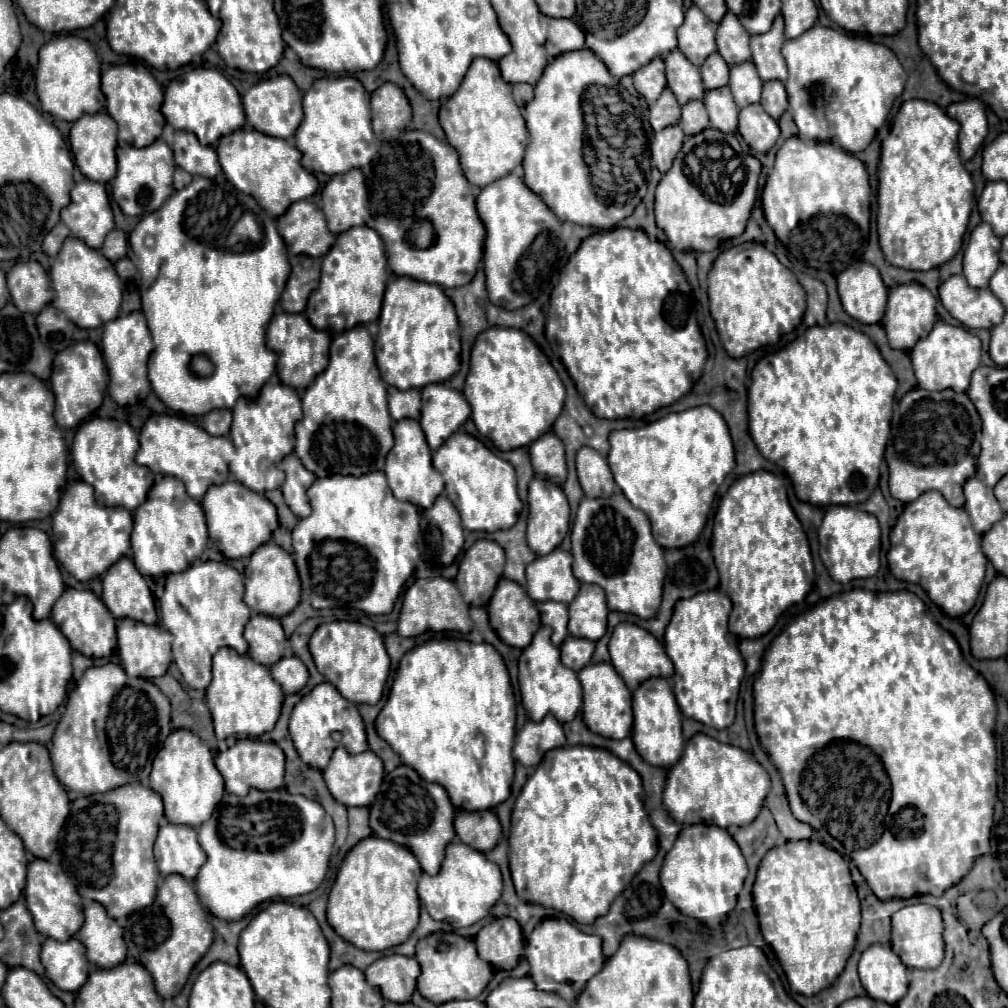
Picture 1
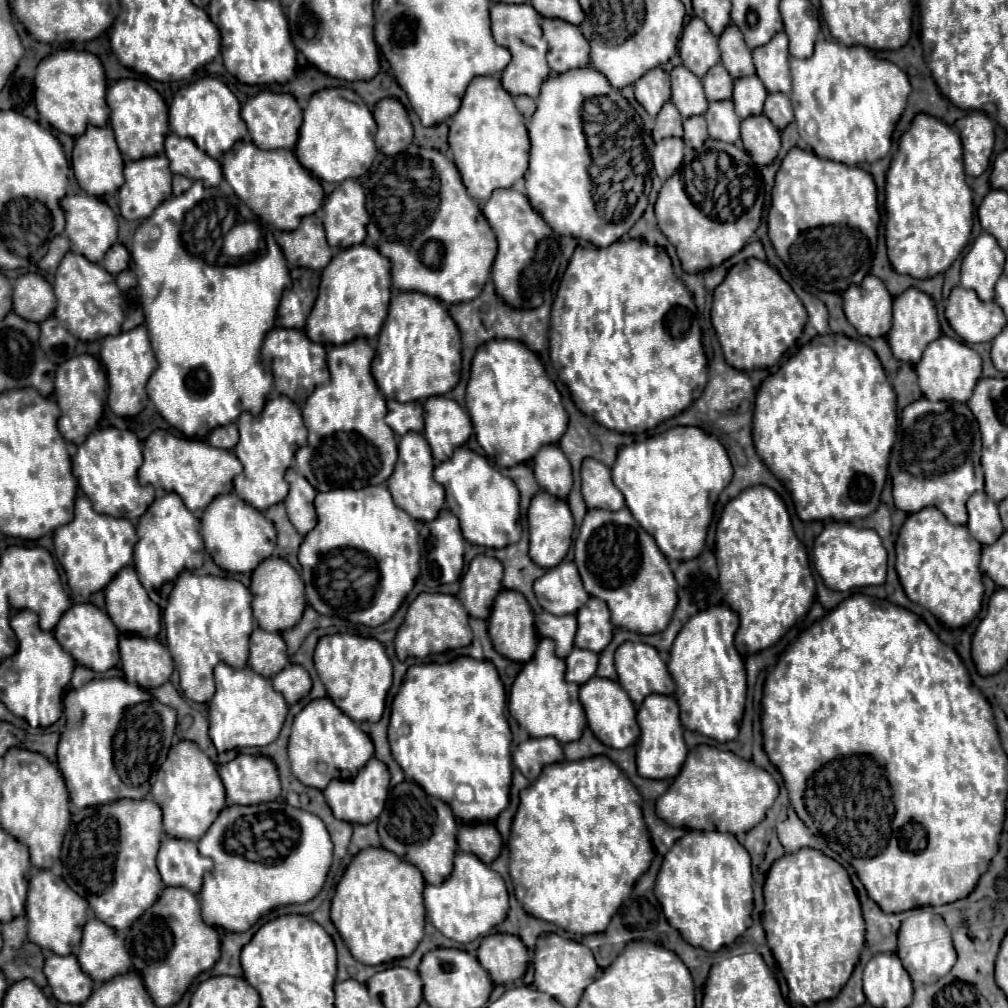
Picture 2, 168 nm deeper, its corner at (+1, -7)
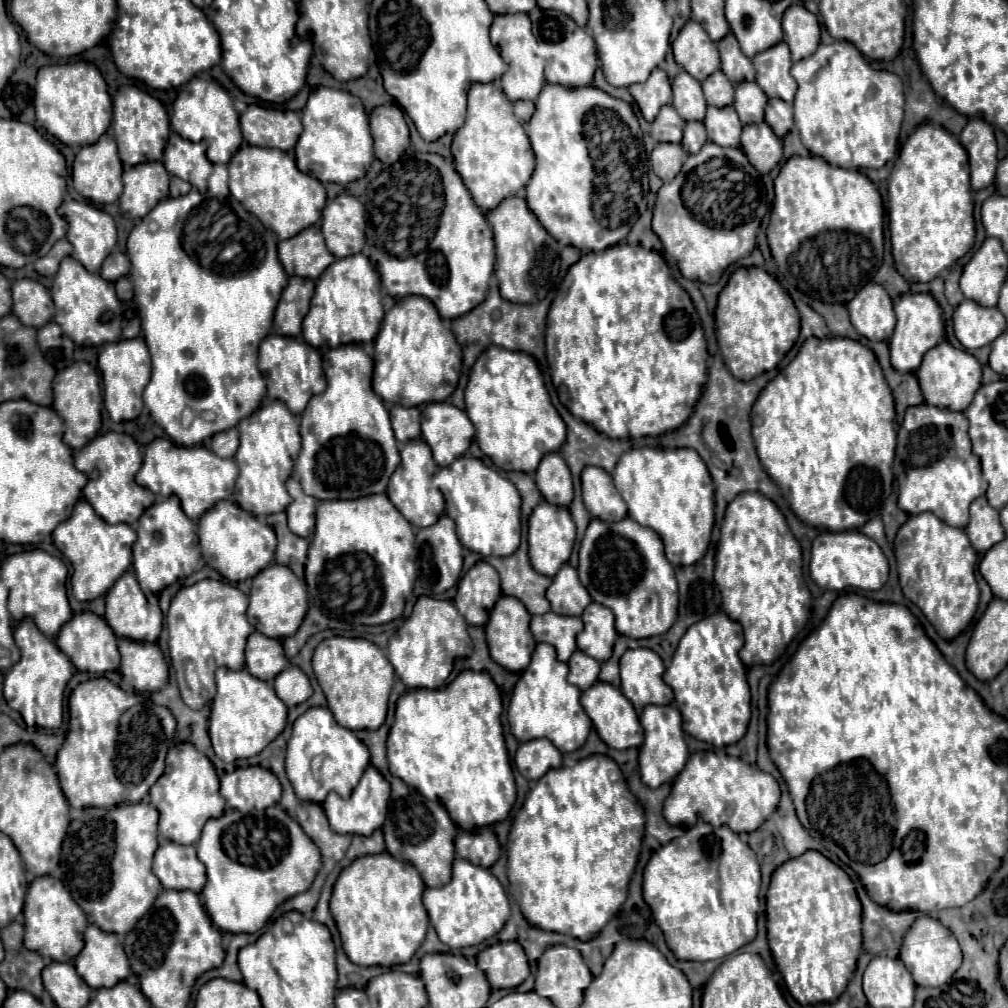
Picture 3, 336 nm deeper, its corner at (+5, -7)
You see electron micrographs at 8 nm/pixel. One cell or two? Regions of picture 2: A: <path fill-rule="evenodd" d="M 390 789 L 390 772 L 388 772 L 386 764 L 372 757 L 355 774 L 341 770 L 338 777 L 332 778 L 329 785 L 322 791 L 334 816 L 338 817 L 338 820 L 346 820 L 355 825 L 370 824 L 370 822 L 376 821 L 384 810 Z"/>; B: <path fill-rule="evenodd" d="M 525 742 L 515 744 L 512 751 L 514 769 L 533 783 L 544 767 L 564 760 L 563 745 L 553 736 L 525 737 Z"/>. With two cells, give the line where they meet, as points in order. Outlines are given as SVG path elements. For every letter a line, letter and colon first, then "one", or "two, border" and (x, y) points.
A: one
B: one

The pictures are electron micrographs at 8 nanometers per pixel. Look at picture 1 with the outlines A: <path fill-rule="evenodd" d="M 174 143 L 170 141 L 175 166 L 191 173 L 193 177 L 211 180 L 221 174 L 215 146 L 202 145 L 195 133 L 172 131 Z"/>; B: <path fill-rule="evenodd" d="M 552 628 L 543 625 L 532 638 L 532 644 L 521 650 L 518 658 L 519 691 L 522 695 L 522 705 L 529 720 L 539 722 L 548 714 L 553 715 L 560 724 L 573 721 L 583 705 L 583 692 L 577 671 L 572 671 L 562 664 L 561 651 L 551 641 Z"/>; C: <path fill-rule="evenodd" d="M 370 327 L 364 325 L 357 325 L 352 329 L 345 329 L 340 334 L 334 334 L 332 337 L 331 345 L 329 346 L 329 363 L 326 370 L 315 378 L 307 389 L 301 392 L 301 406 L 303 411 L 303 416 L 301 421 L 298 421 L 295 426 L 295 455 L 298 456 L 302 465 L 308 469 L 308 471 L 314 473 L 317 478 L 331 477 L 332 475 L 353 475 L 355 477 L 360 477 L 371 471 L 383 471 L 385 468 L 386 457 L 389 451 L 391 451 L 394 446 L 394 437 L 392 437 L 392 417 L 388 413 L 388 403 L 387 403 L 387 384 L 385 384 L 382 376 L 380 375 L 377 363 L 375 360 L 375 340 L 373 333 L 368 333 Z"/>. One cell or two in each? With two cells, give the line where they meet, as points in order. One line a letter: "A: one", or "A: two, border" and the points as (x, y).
A: one
B: one
C: one

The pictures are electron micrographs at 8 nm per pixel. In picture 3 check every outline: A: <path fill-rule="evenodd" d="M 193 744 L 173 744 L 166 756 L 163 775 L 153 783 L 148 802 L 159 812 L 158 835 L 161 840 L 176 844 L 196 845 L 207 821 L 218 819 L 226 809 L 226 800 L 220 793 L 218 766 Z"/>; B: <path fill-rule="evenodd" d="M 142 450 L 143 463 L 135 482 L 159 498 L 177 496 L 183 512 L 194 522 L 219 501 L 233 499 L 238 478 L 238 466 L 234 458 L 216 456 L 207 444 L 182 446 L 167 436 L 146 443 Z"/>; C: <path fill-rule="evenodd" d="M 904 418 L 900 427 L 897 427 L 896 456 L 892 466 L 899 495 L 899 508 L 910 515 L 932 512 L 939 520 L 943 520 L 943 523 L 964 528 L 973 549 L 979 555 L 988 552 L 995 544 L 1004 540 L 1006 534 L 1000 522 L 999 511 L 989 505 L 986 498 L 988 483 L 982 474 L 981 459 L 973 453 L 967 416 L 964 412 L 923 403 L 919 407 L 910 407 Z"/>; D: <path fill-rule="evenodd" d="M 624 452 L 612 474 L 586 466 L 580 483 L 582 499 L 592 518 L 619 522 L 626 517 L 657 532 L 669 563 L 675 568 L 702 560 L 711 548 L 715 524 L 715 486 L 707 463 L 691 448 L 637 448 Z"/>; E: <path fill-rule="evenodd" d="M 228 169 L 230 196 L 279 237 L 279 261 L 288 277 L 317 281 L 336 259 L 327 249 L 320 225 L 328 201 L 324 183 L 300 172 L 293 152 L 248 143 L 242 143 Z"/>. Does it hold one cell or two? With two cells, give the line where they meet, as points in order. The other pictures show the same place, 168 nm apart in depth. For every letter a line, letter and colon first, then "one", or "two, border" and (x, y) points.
A: one
B: one
C: two, border (985, 495), (979, 496), (970, 504), (969, 518), (965, 528)
D: two, border (611, 474), (614, 488), (627, 506), (628, 516)
E: two, border (319, 224), (315, 223), (288, 239), (280, 240)

